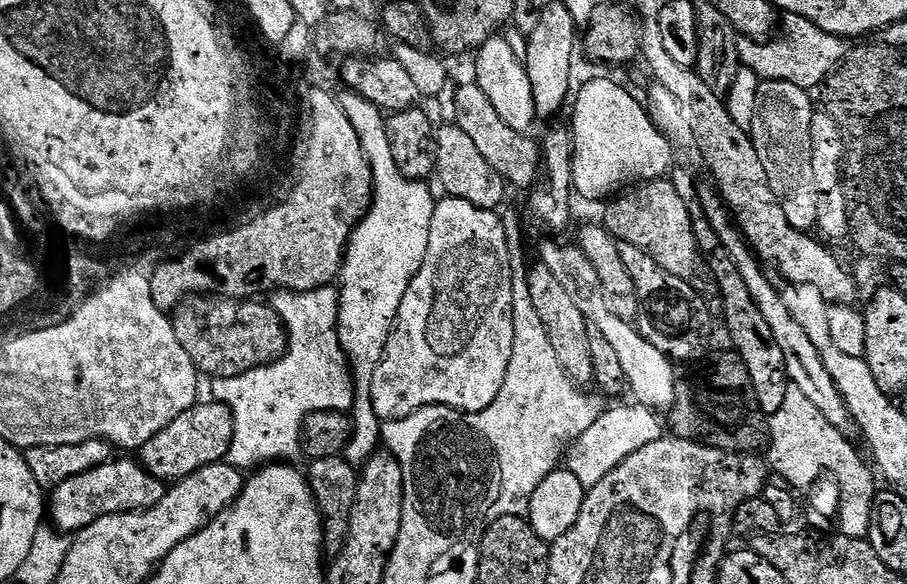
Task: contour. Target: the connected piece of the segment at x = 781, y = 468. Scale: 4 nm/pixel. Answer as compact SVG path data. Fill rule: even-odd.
M788 387L786 390L786 399L782 401L782 406L768 420L769 441L766 445L766 463L773 473L776 472L792 488L811 489L817 480L827 474L835 480L838 490L840 491L840 505L836 511L835 523L840 524L838 528L839 535L849 536L855 540L863 540L869 535L871 530L871 508L874 506L874 500L878 491L878 476L870 467L869 461L856 453L856 448L850 441L844 437L845 433L836 428L830 422L826 422L826 414L802 394L802 390Z

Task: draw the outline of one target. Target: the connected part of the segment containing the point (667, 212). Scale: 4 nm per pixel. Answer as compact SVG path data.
M671 179L639 183L621 191L615 198L609 199L606 205L608 209L604 212L602 223L621 244L638 246L638 250L650 254L650 258L654 258L654 262L658 262L662 270L674 274L674 278L682 278L682 282L689 284L701 296L713 298L712 296L721 295L720 285L713 281L712 272L706 266L698 242L695 241L690 210L682 202Z

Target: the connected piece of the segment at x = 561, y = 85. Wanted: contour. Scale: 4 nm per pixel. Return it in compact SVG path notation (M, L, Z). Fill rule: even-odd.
M549 2L541 21L530 37L530 73L537 117L541 121L556 116L569 103L568 87L572 84L572 55L578 52L578 25L559 2Z

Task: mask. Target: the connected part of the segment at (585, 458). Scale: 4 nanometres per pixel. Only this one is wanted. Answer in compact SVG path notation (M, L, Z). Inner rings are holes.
M627 403L617 408L605 407L598 422L578 437L566 453L566 471L574 474L586 490L602 482L602 478L606 478L606 474L610 474L610 470L617 468L623 460L630 458L630 454L642 450L642 446L650 446L650 442L658 442L665 435L666 424L661 417L660 420L656 417L659 416L657 409L647 408L645 404Z

